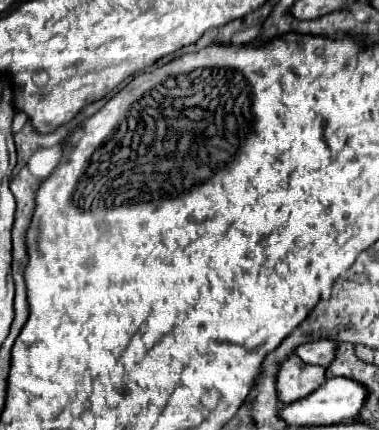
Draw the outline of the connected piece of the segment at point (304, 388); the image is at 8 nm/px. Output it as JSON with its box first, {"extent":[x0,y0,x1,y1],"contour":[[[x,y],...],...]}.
{"extent":[277,354,323,404],"contour":[[[291,354],[281,362],[277,372],[277,398],[283,404],[291,404],[295,400],[301,400],[301,396],[309,396],[309,392],[315,392],[323,382],[323,366],[309,366],[303,360],[297,360],[295,354]]]}

